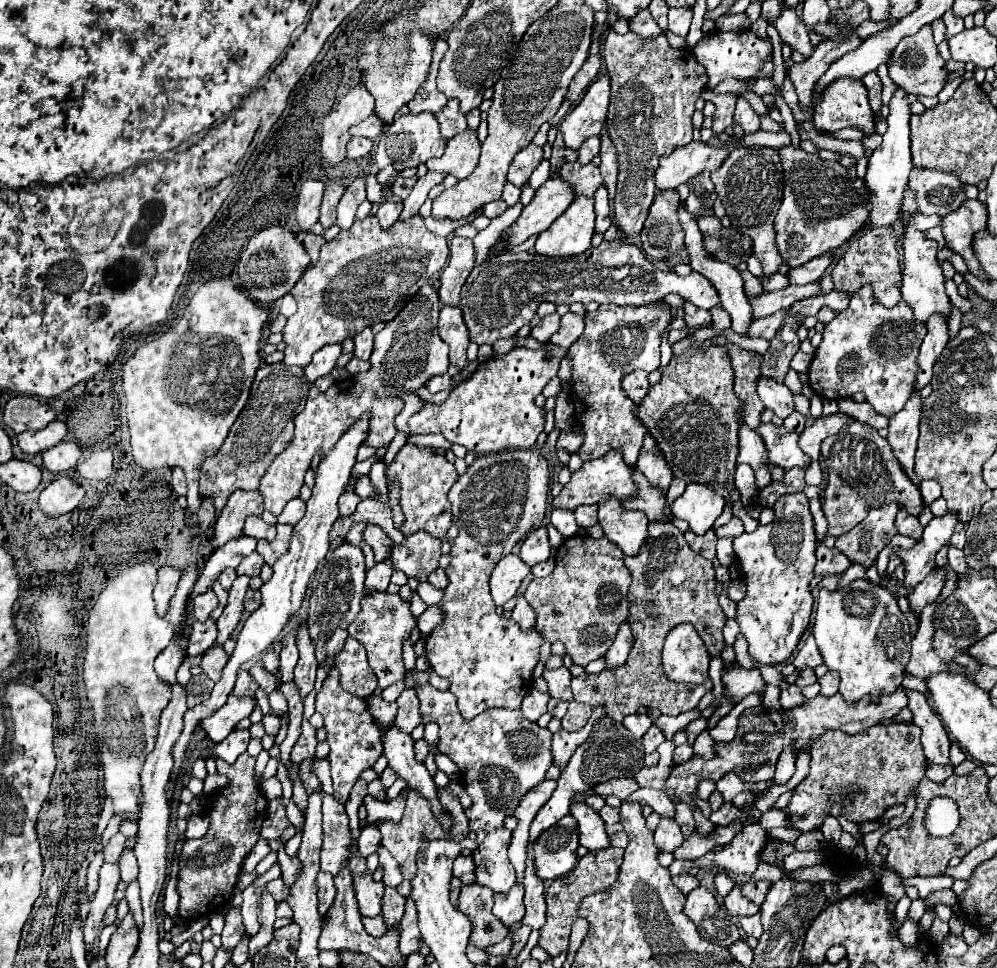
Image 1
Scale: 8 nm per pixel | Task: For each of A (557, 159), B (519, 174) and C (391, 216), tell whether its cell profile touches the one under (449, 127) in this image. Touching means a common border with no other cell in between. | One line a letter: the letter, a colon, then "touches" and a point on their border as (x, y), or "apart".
A: apart
B: apart
C: apart

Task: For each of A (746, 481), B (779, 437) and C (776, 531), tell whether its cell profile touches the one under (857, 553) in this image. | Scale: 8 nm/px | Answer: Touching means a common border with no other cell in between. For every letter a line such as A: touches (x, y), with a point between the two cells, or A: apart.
A: apart
B: apart
C: apart

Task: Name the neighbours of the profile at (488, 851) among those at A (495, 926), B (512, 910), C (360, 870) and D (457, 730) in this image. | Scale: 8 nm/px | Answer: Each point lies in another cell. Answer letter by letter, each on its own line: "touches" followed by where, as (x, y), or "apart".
A: touches (485, 885)
B: touches (505, 892)
C: apart
D: touches (494, 829)

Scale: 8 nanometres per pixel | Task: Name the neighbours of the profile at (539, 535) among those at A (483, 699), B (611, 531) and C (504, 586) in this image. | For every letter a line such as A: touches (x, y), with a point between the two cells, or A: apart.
A: touches (529, 531)
B: apart
C: touches (523, 561)

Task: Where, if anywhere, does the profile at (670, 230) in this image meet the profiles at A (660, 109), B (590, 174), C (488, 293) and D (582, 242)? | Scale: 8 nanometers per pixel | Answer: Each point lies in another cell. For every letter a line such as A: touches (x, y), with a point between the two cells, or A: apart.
A: touches (646, 216)
B: apart
C: touches (646, 256)
D: apart

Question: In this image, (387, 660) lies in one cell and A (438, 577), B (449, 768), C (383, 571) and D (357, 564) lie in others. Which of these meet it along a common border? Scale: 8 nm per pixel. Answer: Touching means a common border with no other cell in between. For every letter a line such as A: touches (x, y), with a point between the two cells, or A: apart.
A: apart
B: apart
C: touches (375, 591)
D: touches (357, 613)

